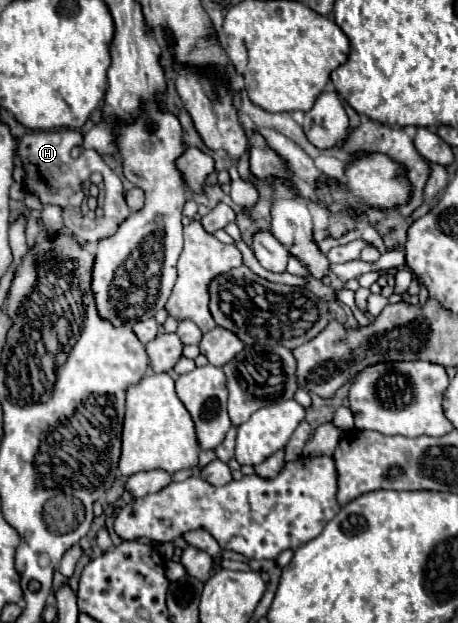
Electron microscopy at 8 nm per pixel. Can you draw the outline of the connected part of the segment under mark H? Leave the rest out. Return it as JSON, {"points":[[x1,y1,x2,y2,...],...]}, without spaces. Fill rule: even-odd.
{"points":[[62,128,62,130,38,130,38,132,26,132,20,142,16,154,22,160,24,166,24,190,32,196,36,196,42,204,54,204,62,208,64,224,72,230,76,238,84,238,90,246,94,246,98,240,112,236,118,226,130,216,130,208,126,206,124,194,122,194,122,182,120,178,108,168,108,164,102,160,102,156,94,150,82,148,78,158,72,158,72,148,82,148,82,134,78,130],[100,172,104,178,104,204,100,212,90,212,86,206,86,194,84,184,88,178]]}

